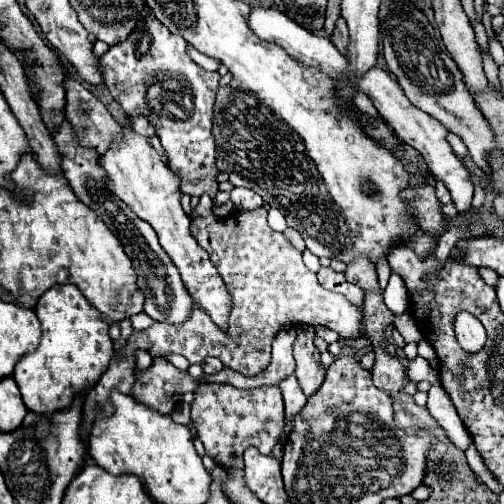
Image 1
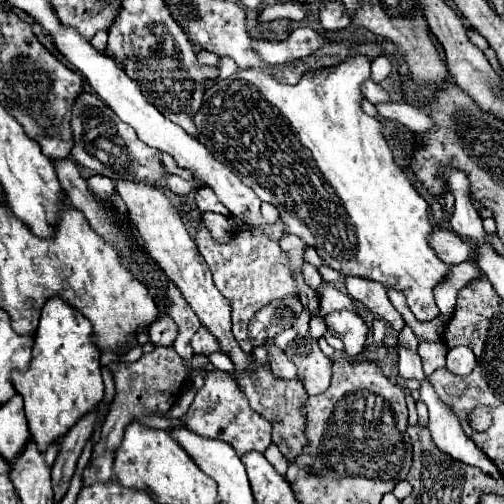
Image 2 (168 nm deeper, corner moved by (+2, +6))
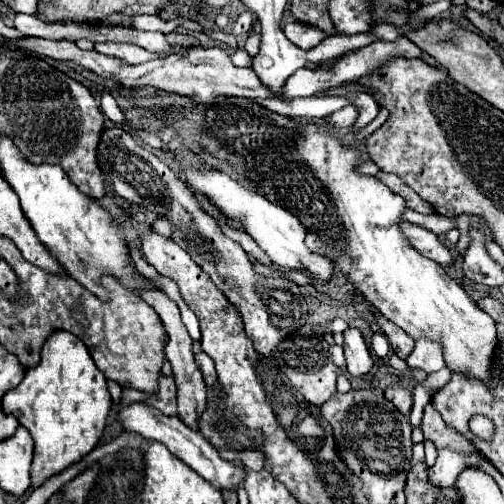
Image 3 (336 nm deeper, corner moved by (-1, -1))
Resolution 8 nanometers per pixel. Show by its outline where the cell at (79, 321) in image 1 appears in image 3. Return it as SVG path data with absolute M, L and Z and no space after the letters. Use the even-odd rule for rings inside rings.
M53 331L41 349L41 361L25 373L13 391L3 395L3 411L17 415L19 423L29 429L35 441L33 487L39 487L57 471L79 461L99 443L109 407L111 397L105 375L93 363L85 343L69 331Z

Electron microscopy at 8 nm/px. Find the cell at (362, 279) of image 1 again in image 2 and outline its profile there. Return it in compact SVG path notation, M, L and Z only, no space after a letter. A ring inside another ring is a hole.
M348 276L346 278L346 290L348 290L348 294L354 300L358 300L360 304L364 304L370 312L374 312L382 320L386 320L396 332L400 332L404 328L404 318L400 316L400 312L388 300L386 288L382 284L366 280L366 278Z

